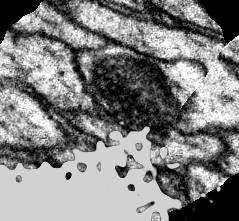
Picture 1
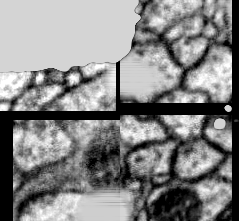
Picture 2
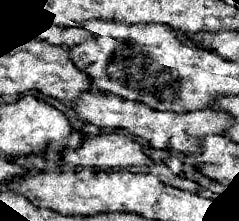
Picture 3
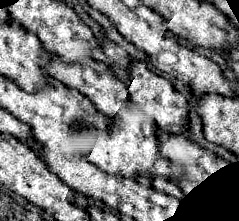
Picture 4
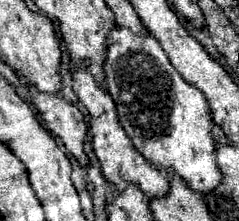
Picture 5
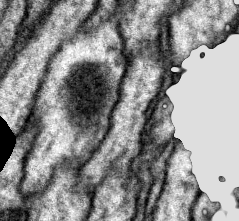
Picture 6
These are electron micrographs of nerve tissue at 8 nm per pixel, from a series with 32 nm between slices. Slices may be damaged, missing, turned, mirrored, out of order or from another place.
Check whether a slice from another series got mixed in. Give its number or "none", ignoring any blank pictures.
2

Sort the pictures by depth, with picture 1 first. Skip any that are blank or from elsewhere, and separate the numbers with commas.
1, 5, 3, 6, 4

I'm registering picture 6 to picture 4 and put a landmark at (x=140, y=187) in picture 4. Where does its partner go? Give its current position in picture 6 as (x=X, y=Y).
(x=86, y=7)

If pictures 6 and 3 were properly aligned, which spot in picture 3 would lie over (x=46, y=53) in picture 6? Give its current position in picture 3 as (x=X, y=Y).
(x=111, y=8)

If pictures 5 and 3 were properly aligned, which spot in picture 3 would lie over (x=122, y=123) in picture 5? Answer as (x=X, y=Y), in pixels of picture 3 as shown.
(x=155, y=109)

